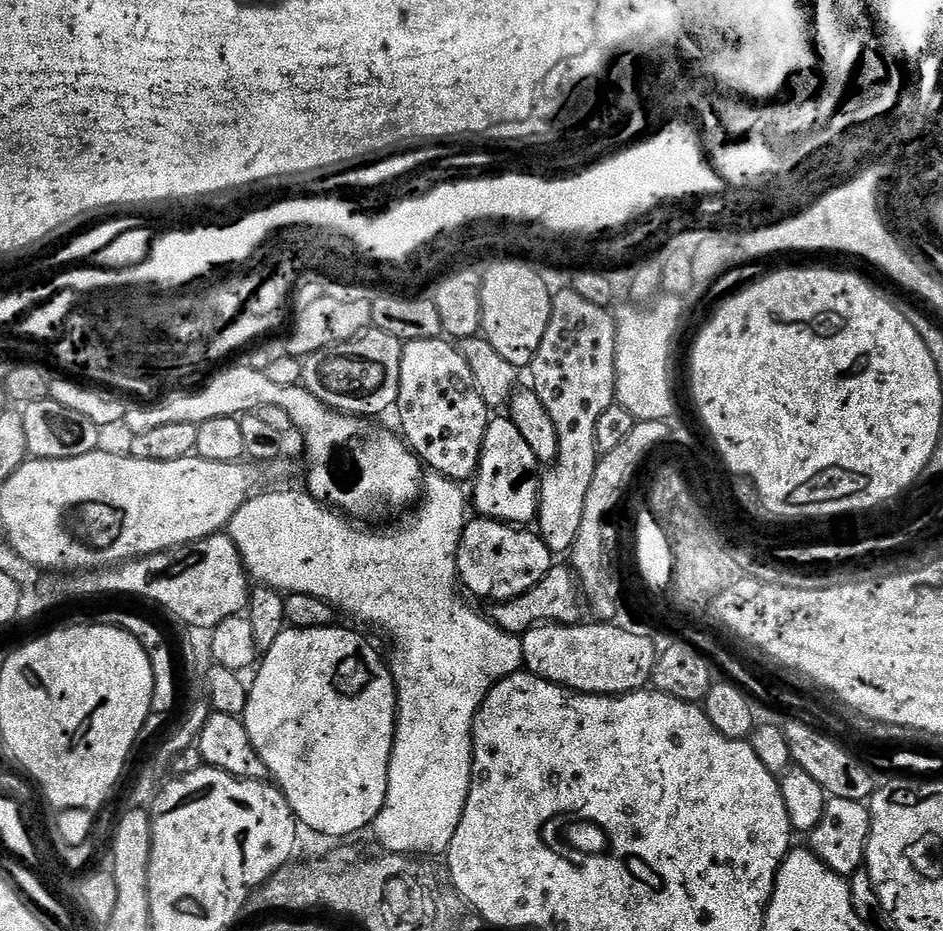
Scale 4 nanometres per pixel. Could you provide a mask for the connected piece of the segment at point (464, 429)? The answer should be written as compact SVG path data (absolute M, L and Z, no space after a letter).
M451 339L410 340L404 344L394 412L400 415L399 431L408 447L432 467L429 469L435 475L457 482L475 477L490 410L472 380L467 358Z

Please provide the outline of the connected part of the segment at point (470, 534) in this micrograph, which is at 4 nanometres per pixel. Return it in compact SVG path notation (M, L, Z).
M469 519L465 523L456 555L456 574L463 587L465 584L474 595L481 596L487 602L499 602L521 596L526 590L538 586L542 578L546 578L546 574L554 566L554 553L544 545L543 539L535 531L524 526L503 524L500 520L475 519Z

